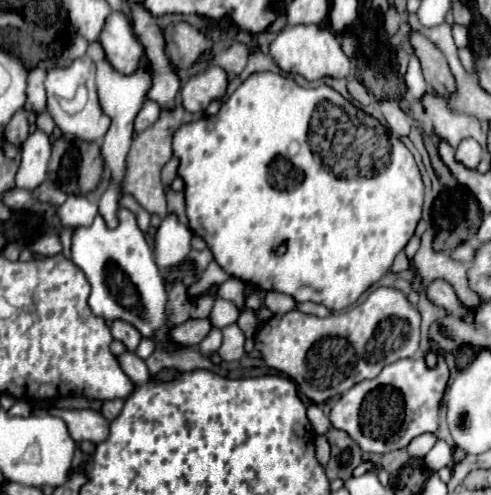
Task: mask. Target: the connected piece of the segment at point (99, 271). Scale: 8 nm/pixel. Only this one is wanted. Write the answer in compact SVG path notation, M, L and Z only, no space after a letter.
M120 207L116 213L118 225L110 229L98 213L88 227L76 227L72 233L72 261L84 271L92 293L88 305L94 315L104 319L122 319L132 323L142 337L156 337L168 345L170 325L166 323L166 287L154 263L152 251L136 225L132 211Z

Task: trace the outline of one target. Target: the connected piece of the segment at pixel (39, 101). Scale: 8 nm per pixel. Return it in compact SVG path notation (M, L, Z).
M34 67L28 71L28 87L26 87L26 103L24 103L26 111L28 111L28 105L34 113L40 113L46 109L44 77L46 77L46 71L40 67Z

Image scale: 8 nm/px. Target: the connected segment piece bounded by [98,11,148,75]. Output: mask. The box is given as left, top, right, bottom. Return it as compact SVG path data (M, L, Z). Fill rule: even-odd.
M112 11L104 21L104 31L100 31L100 45L110 59L110 63L120 73L134 73L138 67L148 65L144 49L132 33L132 25L124 13Z

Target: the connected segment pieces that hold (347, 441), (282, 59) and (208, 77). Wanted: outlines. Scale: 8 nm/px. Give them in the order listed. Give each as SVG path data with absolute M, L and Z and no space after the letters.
M334 427L328 429L326 439L330 443L332 455L326 465L326 475L328 479L350 479L352 469L360 465L360 447L350 439L348 433L338 431Z
M294 25L284 27L276 39L270 43L270 57L276 61L276 65L294 75L302 75L308 81L318 81L322 77L348 77L350 75L350 59L340 47L340 37L330 29L318 29L318 25Z
M210 65L204 73L192 75L182 87L182 105L190 113L200 113L212 101L222 99L226 95L226 87L228 73L218 65Z

